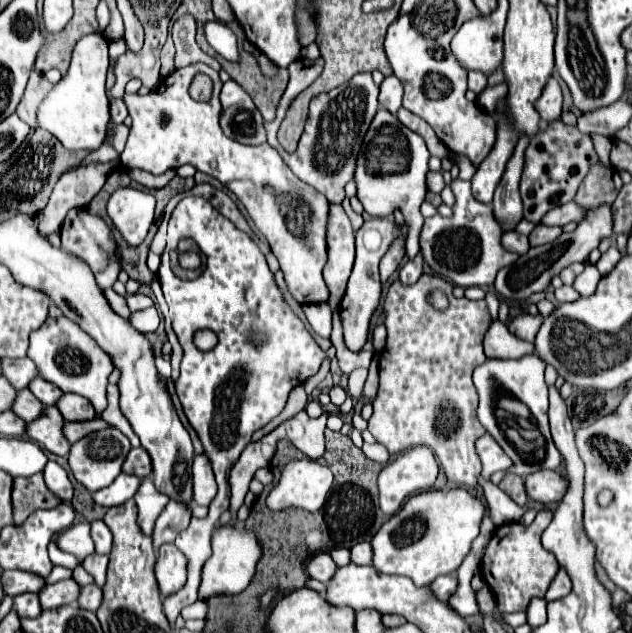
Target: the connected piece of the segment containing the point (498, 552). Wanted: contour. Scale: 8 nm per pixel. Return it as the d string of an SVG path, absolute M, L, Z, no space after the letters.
M539 511L529 527L521 523L509 523L495 531L491 543L485 549L481 573L497 599L501 613L525 611L531 597L545 597L551 581L555 579L559 565L555 555L541 547L541 529L551 523L551 511Z

